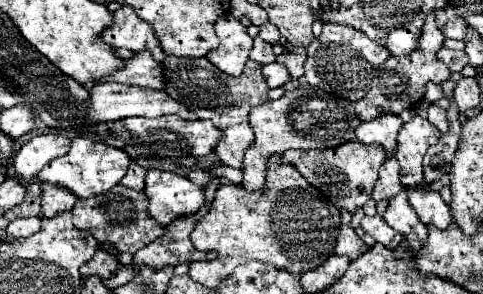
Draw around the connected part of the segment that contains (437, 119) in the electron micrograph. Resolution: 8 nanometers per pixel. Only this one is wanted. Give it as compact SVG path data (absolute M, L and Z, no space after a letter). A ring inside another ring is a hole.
M430 104L428 108L428 120L430 124L434 124L442 134L448 130L448 122L446 122L446 110L438 108L436 104Z

